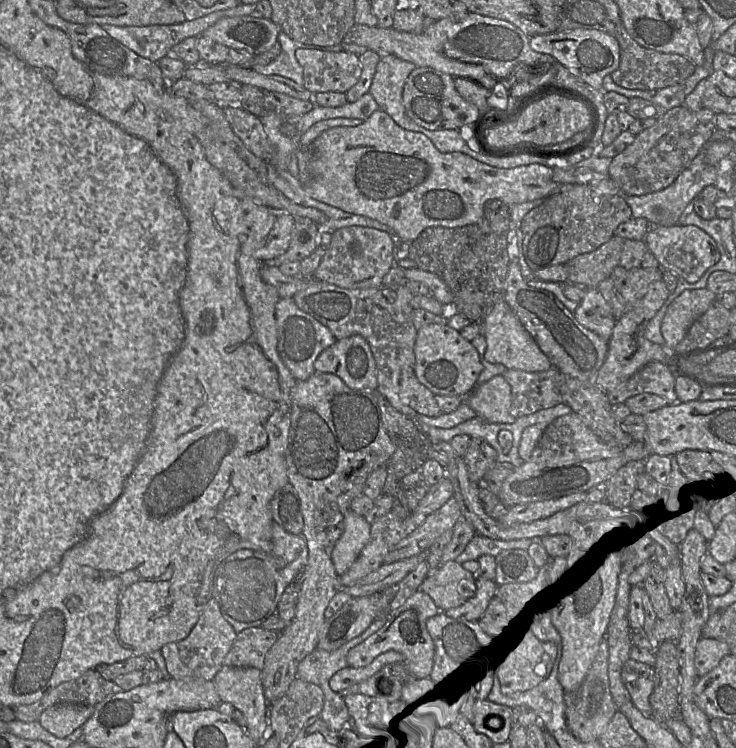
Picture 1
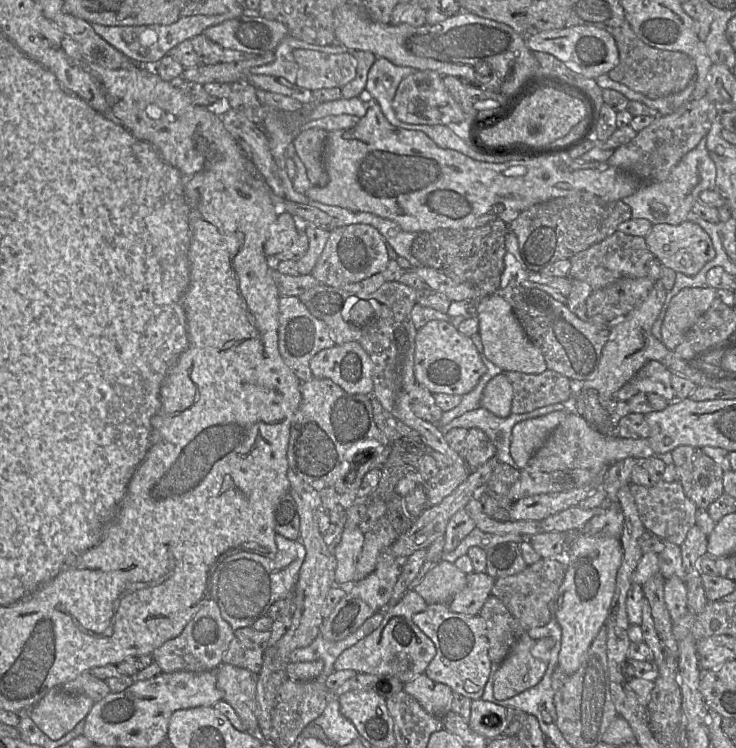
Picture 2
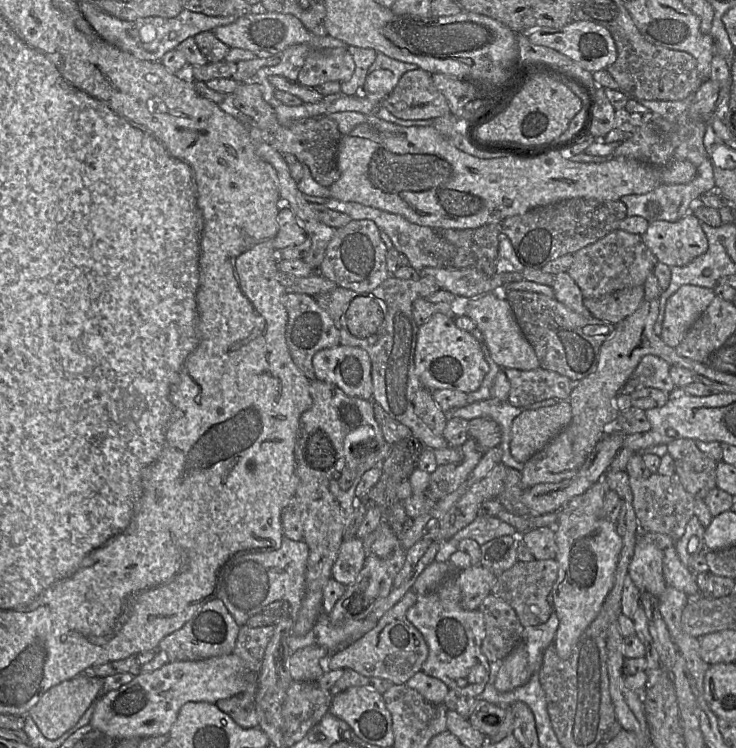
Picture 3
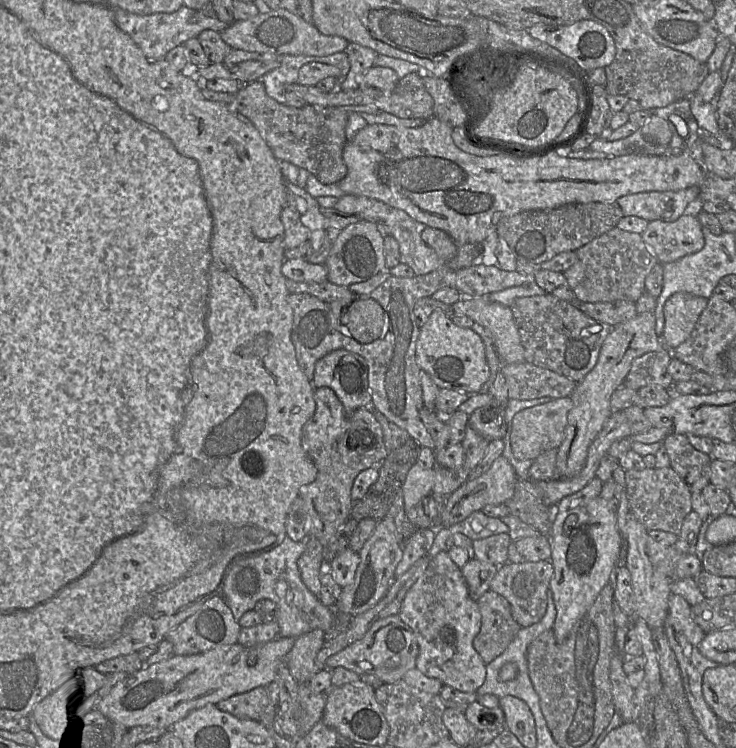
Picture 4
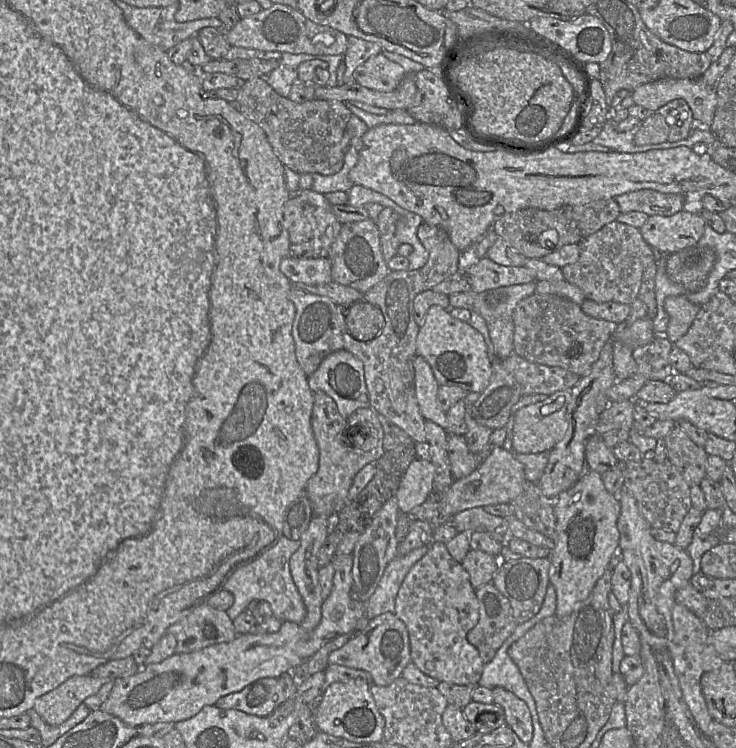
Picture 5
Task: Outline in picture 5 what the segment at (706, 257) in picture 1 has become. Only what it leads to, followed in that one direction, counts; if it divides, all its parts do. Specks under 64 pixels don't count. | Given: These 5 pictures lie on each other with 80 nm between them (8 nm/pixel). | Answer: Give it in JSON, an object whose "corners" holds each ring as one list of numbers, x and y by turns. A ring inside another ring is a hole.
{"corners":[[681,210,671,216,650,216,639,229,643,239,663,255,696,246,705,230,700,214]]}

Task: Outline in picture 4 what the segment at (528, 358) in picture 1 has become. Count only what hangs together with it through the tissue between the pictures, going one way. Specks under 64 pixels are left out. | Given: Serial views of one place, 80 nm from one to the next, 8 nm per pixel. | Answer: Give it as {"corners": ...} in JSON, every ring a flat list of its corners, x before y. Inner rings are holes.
{"corners":[[463,297,452,305,454,313,468,316,474,323,485,328,492,338,496,353,503,364,525,362,525,350,515,323,512,308,492,302,487,297]]}

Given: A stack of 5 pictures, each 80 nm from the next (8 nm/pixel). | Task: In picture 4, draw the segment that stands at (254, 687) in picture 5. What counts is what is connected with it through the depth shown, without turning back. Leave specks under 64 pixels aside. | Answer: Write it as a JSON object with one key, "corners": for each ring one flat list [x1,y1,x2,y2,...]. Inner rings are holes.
{"corners":[[266,686,256,687,248,692,231,696,218,702,217,708,240,719,260,720,268,704]]}

